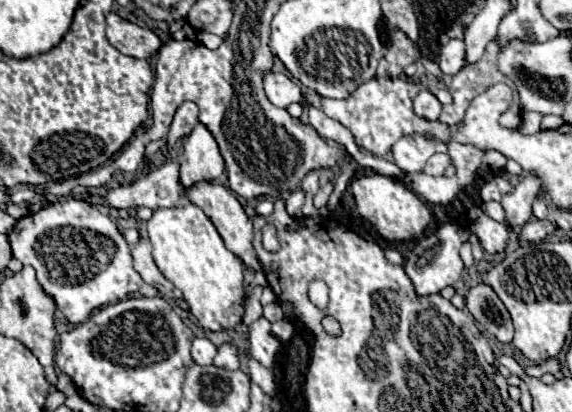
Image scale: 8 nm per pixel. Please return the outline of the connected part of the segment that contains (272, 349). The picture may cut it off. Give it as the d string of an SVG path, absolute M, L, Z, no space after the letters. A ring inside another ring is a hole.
M261 314L249 330L249 350L251 354L267 368L273 368L275 354L281 346L281 342L271 334L271 322Z

